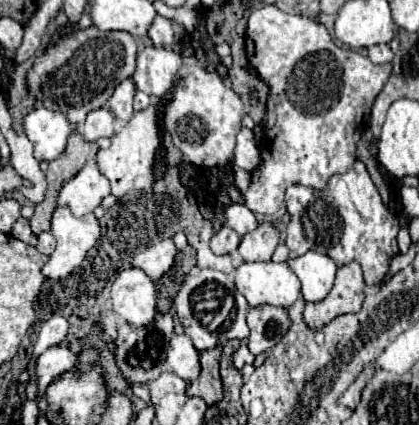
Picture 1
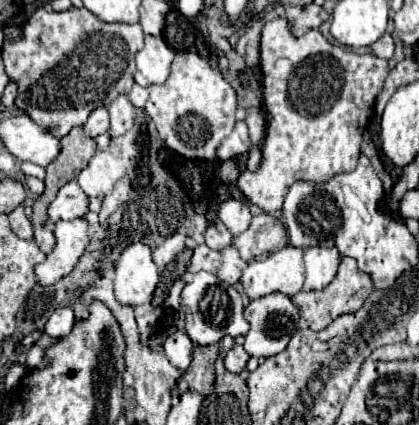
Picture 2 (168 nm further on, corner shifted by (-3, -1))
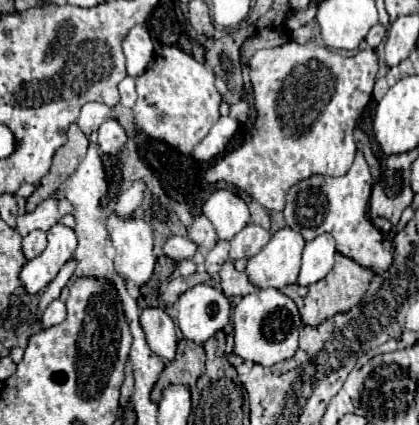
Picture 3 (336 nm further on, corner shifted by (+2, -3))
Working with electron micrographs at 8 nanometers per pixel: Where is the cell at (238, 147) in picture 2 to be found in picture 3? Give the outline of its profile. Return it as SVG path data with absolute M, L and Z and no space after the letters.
M226 116L226 118L220 118L214 128L208 132L208 136L198 144L198 148L194 150L194 158L198 158L200 162L210 162L214 160L220 152L226 150L226 146L236 138L240 130L240 124Z

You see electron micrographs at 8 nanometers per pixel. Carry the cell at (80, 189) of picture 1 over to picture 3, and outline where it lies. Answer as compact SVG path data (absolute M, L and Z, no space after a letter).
M50 196L48 200L44 200L34 212L26 212L22 216L18 216L18 224L16 230L20 236L30 234L32 230L50 230L54 224L60 222L60 212L58 212L58 198Z

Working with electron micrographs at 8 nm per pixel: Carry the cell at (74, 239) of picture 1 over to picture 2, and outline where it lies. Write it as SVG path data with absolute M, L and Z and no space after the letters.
M83 218L77 220L61 220L55 224L55 248L47 254L45 262L35 266L37 282L41 286L51 286L69 274L79 258L83 256L89 238L87 238L87 222Z

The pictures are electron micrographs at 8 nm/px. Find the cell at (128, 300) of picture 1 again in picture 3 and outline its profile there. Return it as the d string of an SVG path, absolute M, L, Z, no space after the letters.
M114 214L108 216L106 228L110 240L116 248L114 268L116 272L134 286L144 286L156 264L156 256L152 252L152 232L144 220L122 220Z

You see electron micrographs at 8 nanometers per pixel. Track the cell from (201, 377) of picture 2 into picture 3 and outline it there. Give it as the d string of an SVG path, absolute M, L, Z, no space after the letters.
M180 340L178 354L170 364L166 364L164 374L168 376L170 384L182 384L194 388L198 378L206 370L204 362L206 362L206 354L200 344L194 344L190 340Z

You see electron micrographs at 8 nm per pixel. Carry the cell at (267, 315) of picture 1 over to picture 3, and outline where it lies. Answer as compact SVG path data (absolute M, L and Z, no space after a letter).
M276 288L256 290L244 296L234 308L232 324L234 324L234 342L236 342L234 354L262 366L274 366L294 356L298 348L298 332L304 326L296 304Z

